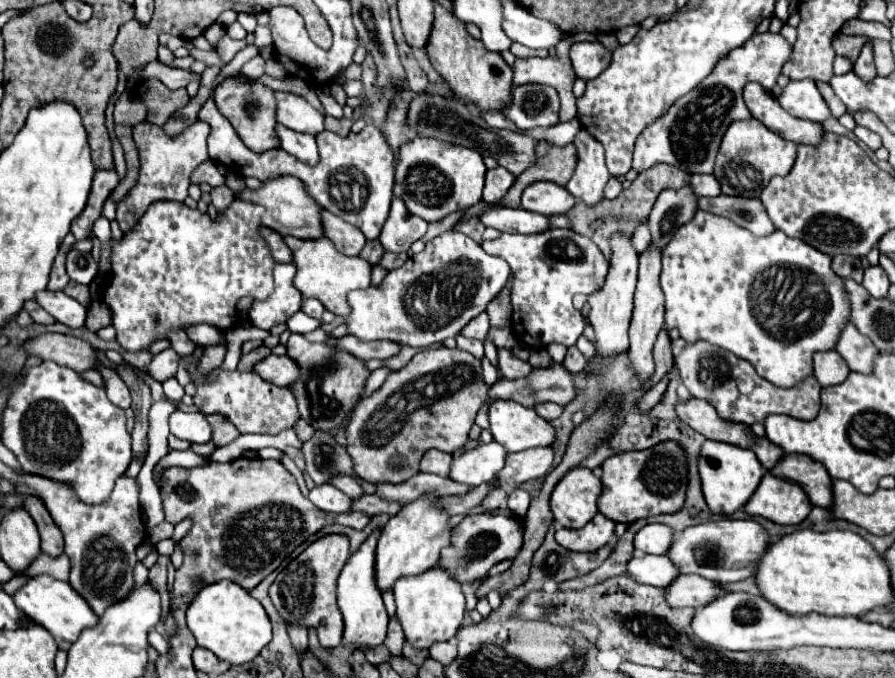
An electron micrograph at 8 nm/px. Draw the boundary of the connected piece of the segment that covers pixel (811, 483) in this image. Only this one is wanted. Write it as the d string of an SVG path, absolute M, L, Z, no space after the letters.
M784 455L770 473L798 483L810 497L812 505L832 507L832 479L818 461L812 461L812 457Z

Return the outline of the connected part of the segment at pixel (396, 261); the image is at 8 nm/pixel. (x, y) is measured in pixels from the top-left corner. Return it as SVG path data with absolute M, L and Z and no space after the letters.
M385 252L380 261L380 265L382 265L382 267L386 267L386 269L394 269L394 265L396 265L396 267L400 267L404 260L405 257L403 255L399 256L399 254Z

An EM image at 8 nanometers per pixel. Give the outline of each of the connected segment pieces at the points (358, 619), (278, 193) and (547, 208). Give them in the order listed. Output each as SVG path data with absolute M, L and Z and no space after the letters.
M376 529L346 561L340 577L338 577L338 607L344 615L344 643L354 647L376 647L386 637L388 613L382 601L382 593L376 585L376 543L380 537L380 529Z
M278 177L272 181L266 181L262 185L262 189L258 191L250 191L244 189L242 193L238 193L240 199L244 201L254 201L266 207L266 213L262 215L262 225L278 231L280 235L292 235L298 239L316 239L324 235L322 229L322 211L324 207L316 205L316 201L312 201L312 197L308 197L308 193L304 193L304 185L300 185L300 181L296 181L296 177Z
M536 181L524 189L520 205L522 209L540 215L558 215L566 213L574 203L576 199L566 191L566 187L560 187L552 181Z

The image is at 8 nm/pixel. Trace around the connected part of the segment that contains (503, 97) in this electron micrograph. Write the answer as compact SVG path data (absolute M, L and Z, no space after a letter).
M434 1L434 11L436 19L432 23L432 33L426 45L426 53L434 69L442 75L442 79L448 83L454 95L462 99L466 105L476 105L480 111L500 111L500 107L506 107L510 103L512 91L510 65L502 59L500 53L484 49L484 43L474 39L466 31L466 25L460 19L456 19L452 11L446 11L438 1Z

